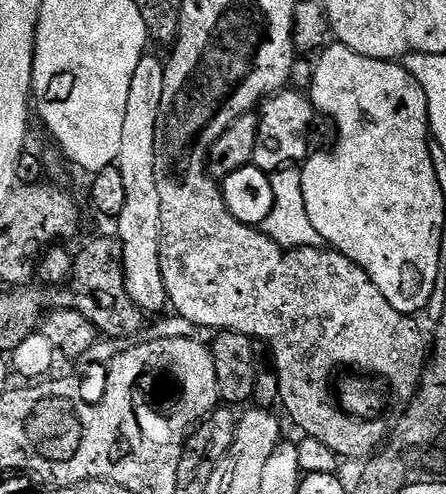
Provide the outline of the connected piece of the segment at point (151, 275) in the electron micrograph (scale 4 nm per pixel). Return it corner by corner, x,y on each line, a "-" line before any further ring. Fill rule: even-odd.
145,54
130,82
130,99
126,102
126,119
122,125
122,146
118,149
115,167
122,170
126,202
122,214
115,217
115,235
121,247
124,265
124,285
130,298
145,314
163,313
169,303
168,291
160,269
160,239
162,238
162,206
158,199
158,182
154,178
154,138
158,130
158,110
162,106
162,85
166,82
165,61

